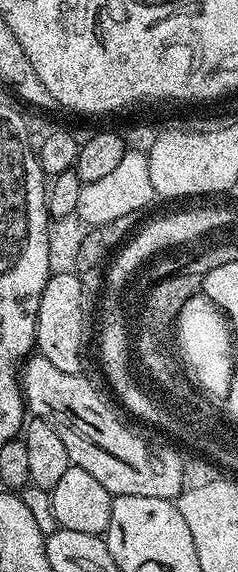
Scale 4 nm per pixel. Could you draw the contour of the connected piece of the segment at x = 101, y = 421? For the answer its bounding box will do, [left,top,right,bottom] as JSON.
[21,356,185,498]

